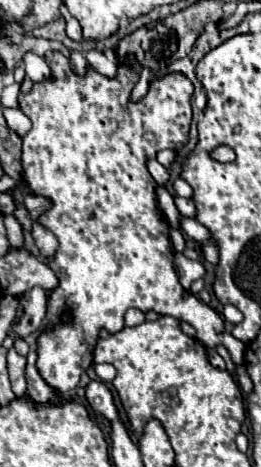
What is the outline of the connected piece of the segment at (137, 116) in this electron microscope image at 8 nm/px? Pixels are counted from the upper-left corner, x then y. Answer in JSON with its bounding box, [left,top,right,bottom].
[19,52,245,394]

